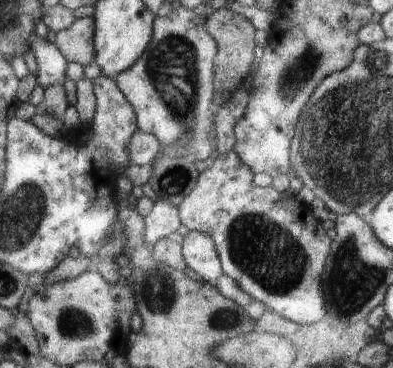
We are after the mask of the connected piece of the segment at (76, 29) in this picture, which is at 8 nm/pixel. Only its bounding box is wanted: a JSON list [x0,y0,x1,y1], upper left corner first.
[56,16,97,65]

